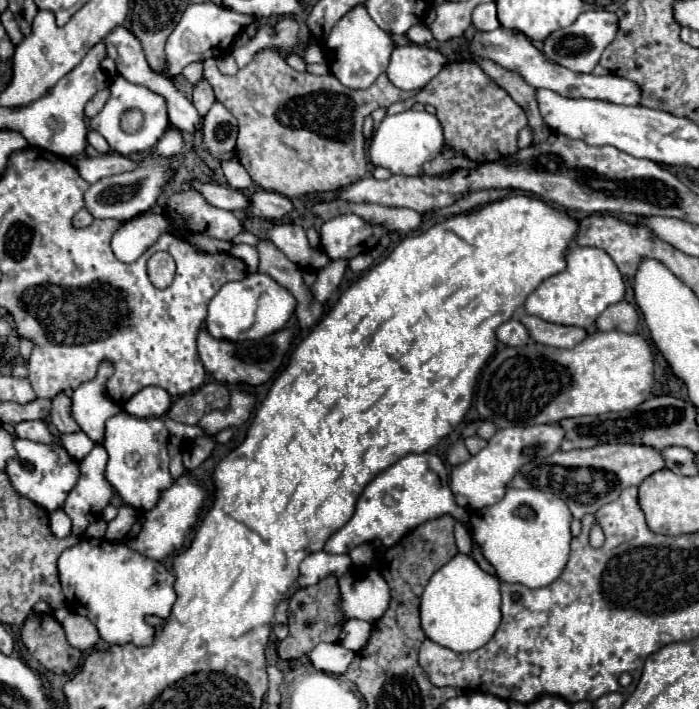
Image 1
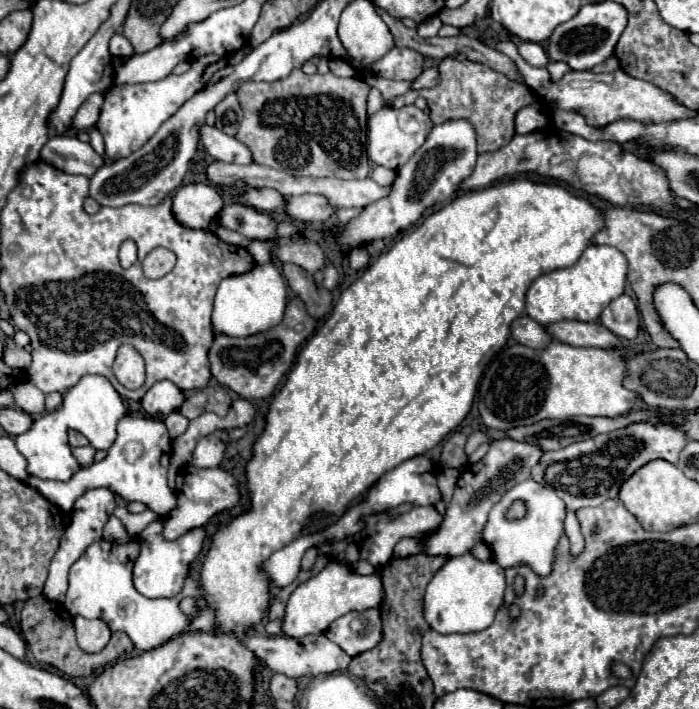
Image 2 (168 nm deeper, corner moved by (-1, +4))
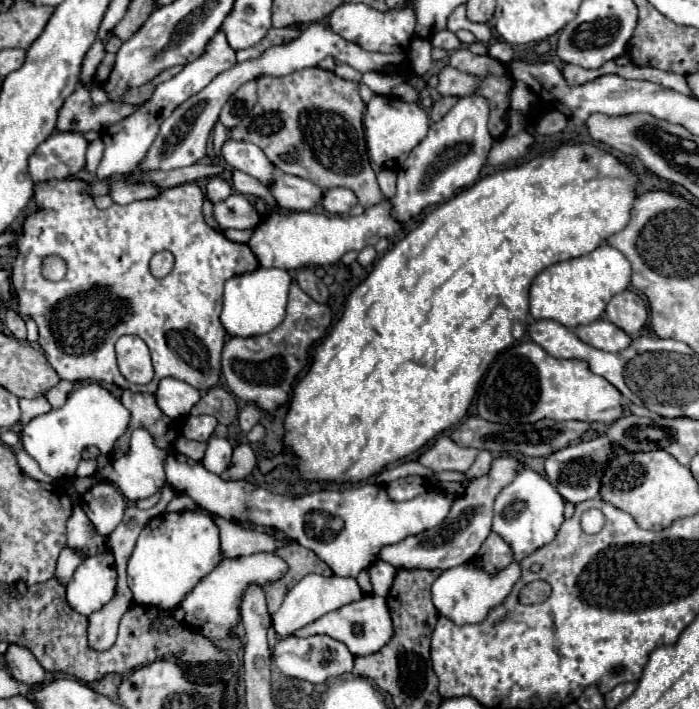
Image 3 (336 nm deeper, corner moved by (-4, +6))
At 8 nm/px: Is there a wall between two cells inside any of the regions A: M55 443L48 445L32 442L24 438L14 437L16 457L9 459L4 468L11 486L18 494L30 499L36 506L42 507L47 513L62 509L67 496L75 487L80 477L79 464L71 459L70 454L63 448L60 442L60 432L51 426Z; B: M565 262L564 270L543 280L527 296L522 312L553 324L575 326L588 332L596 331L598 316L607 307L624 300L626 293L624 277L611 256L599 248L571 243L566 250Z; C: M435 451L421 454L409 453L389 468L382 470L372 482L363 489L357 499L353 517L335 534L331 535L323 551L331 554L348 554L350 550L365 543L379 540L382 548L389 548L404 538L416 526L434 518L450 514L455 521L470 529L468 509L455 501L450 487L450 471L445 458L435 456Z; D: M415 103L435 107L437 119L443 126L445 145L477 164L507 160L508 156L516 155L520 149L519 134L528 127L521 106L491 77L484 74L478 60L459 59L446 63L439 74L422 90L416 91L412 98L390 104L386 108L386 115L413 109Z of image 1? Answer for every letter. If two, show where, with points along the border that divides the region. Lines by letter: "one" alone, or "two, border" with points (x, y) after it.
A: one
B: one
C: one
D: one

